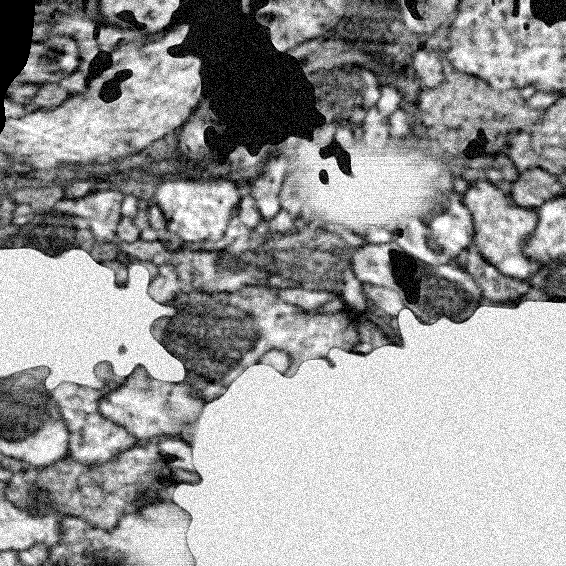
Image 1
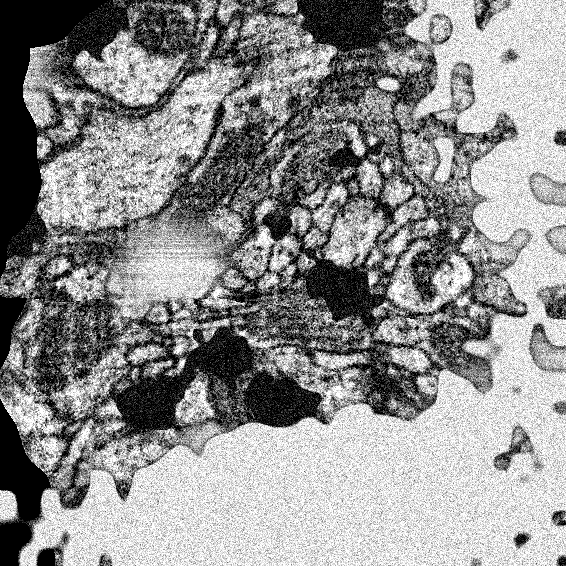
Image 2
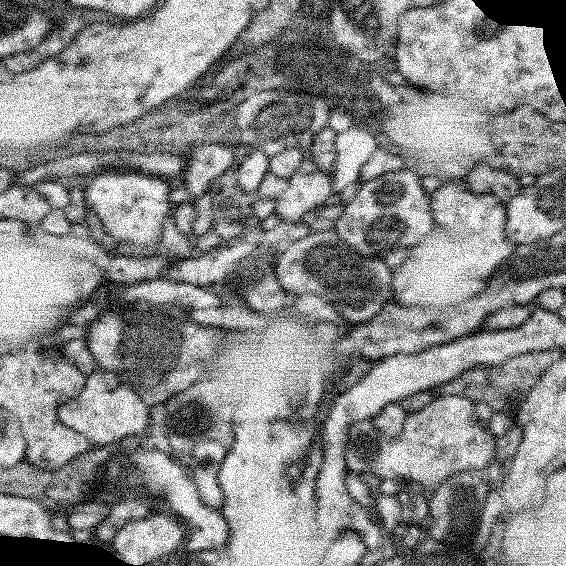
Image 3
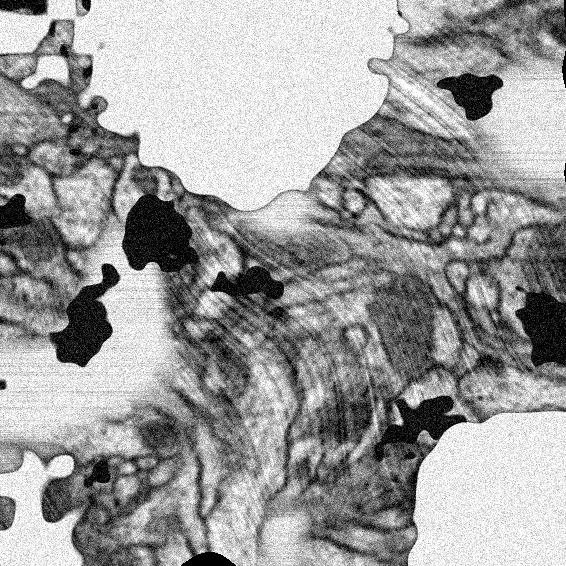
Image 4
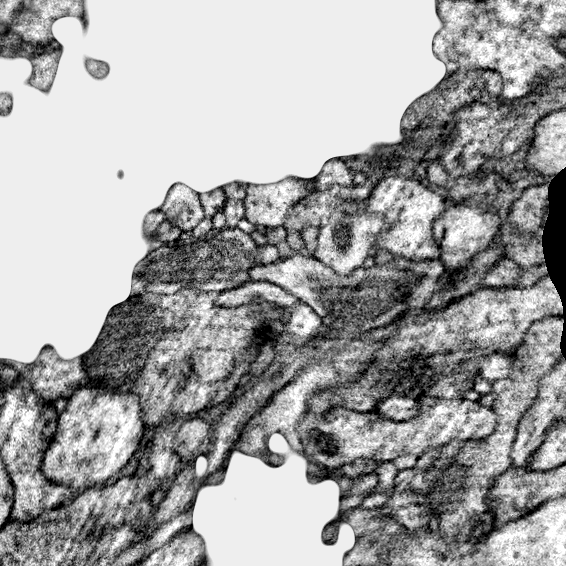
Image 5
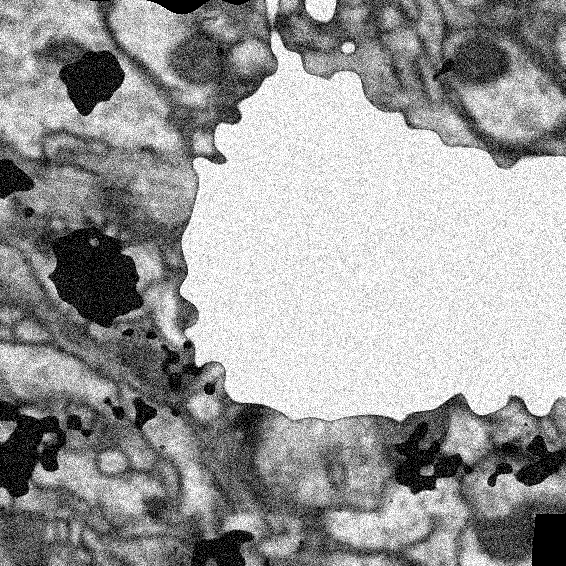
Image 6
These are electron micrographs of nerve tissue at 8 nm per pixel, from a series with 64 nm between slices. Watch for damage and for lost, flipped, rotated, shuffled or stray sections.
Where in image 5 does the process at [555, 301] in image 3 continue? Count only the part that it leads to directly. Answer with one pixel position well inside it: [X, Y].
[501, 274]

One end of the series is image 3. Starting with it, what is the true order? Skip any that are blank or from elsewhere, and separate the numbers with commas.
3, 4, 1, 2, 6, 5

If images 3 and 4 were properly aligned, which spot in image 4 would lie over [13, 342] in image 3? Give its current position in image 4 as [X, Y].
[525, 359]

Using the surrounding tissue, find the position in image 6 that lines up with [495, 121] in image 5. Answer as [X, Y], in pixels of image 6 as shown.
[52, 183]

